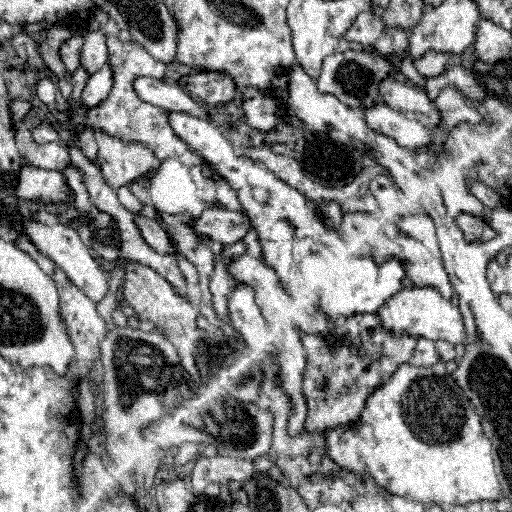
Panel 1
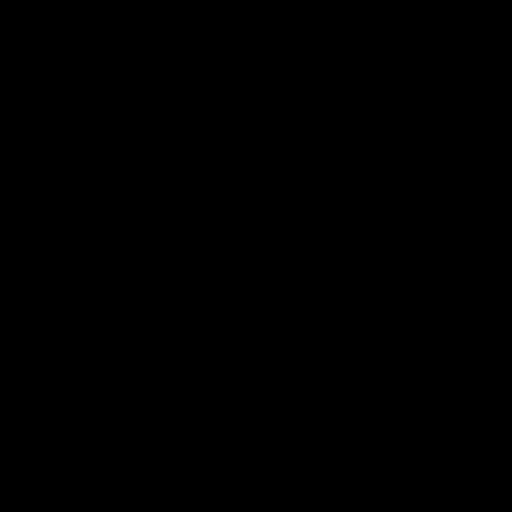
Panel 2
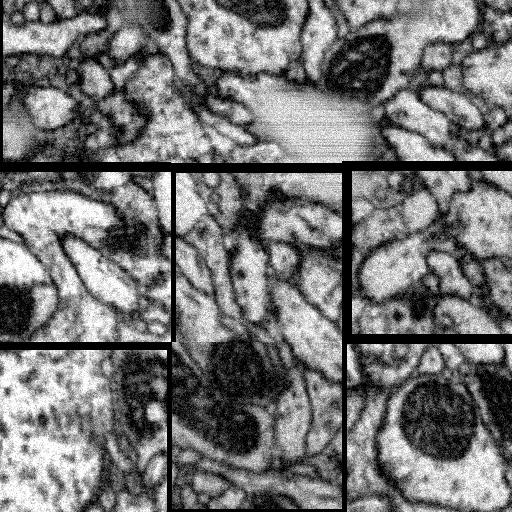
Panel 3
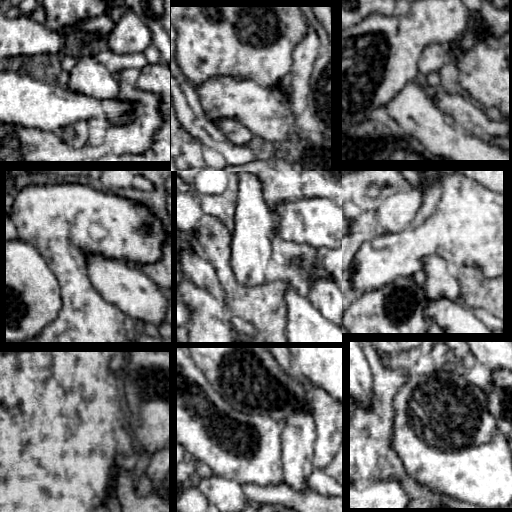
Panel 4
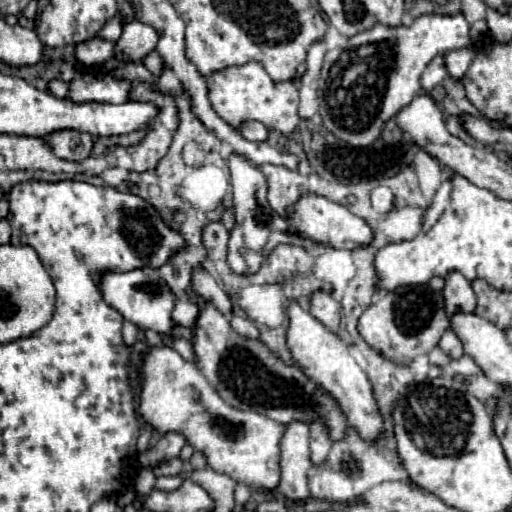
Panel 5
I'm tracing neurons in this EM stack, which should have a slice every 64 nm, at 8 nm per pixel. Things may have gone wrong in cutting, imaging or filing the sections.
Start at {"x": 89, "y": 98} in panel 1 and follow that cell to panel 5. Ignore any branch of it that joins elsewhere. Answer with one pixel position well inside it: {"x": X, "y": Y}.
{"x": 138, "y": 40}

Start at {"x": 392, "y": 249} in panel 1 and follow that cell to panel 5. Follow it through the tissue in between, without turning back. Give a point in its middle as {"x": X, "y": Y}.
{"x": 458, "y": 294}

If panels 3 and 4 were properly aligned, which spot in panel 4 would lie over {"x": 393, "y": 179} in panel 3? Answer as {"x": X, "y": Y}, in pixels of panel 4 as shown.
{"x": 373, "y": 178}

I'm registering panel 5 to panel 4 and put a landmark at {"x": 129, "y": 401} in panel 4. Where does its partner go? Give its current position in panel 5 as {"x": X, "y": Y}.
{"x": 131, "y": 390}

